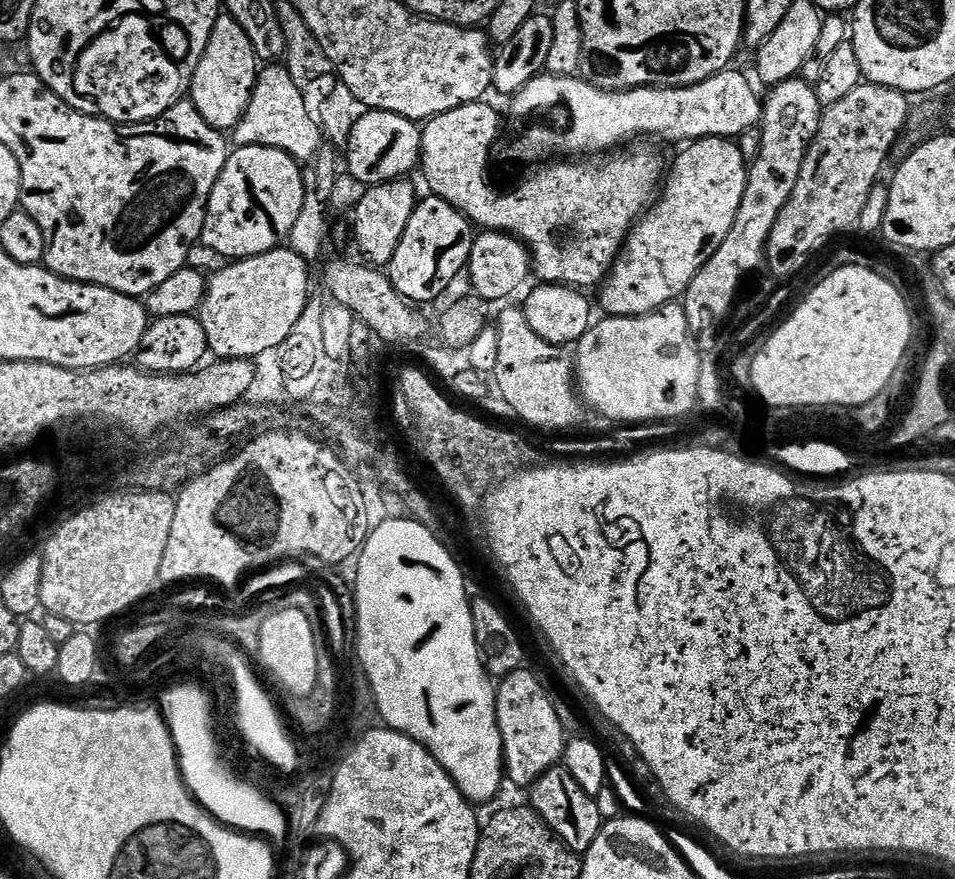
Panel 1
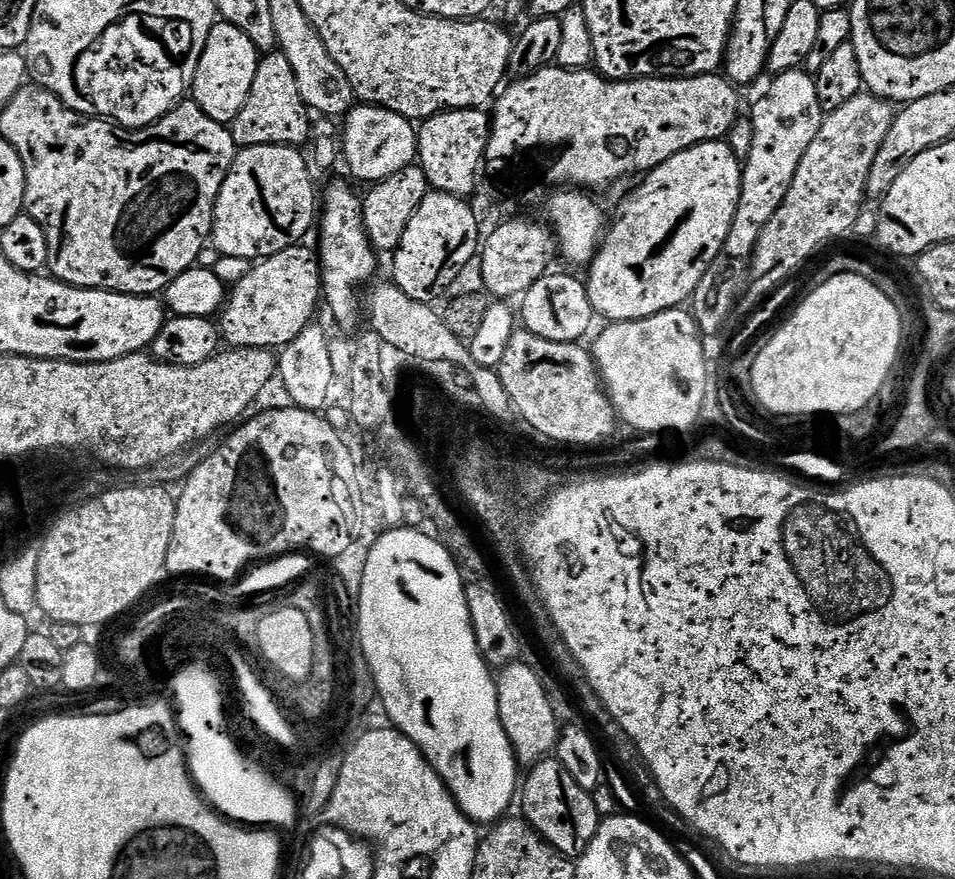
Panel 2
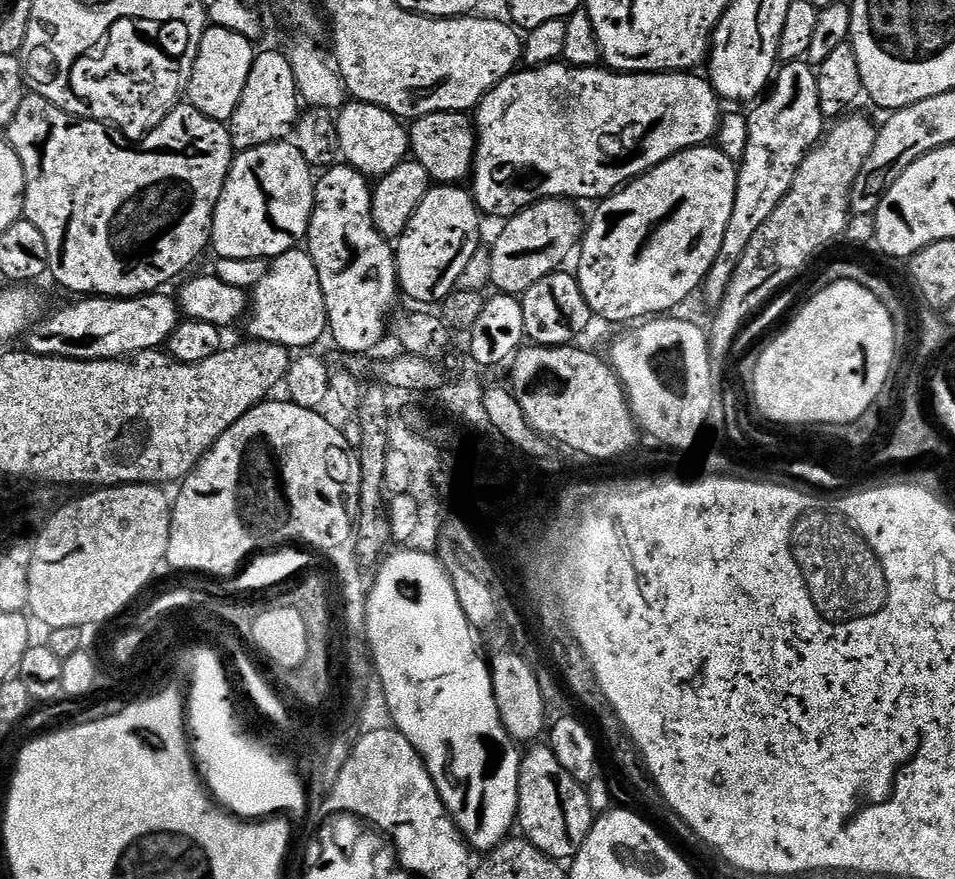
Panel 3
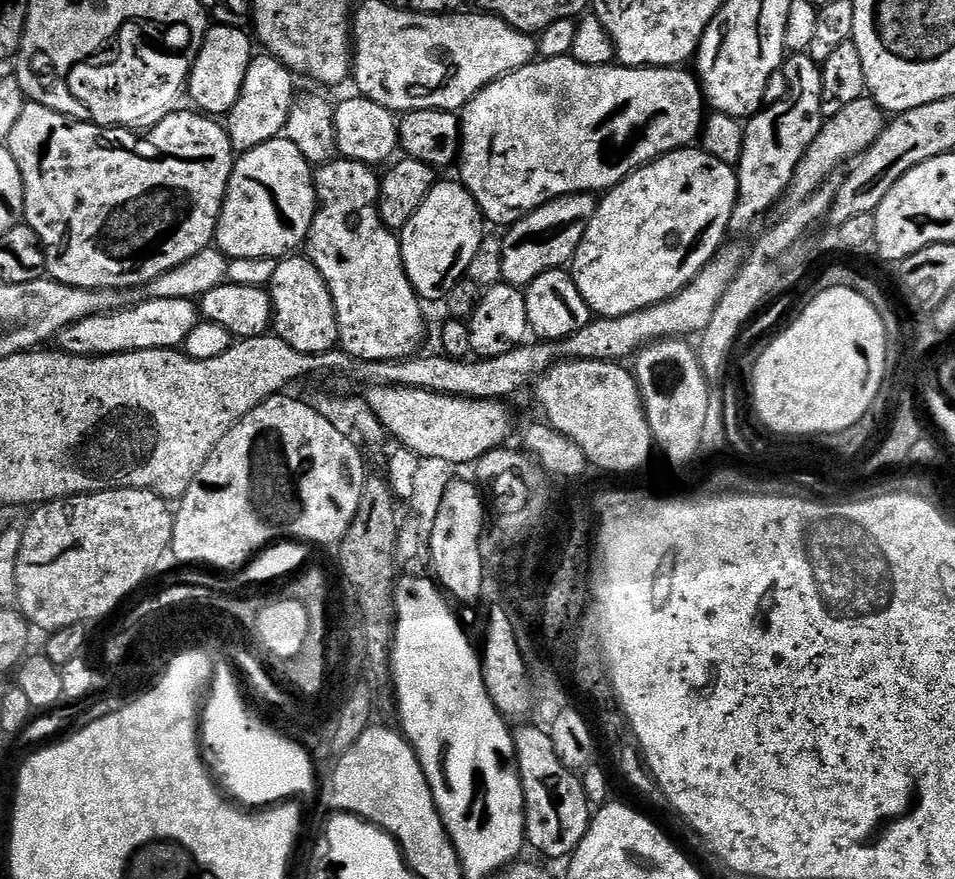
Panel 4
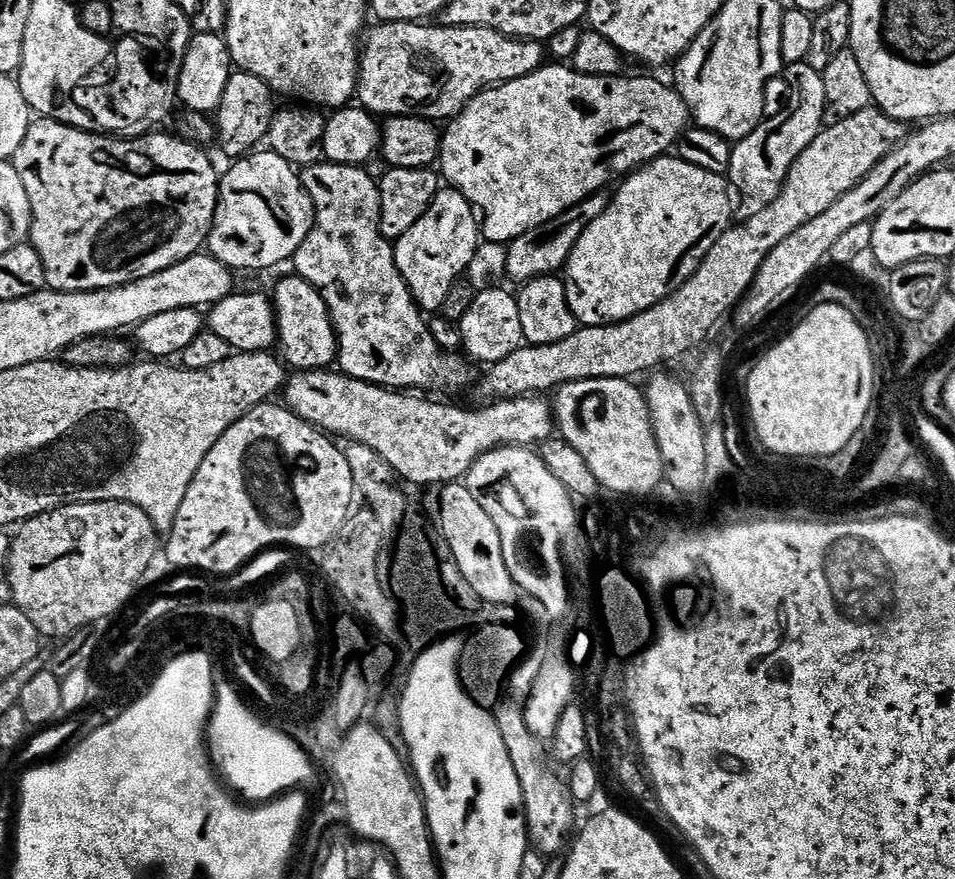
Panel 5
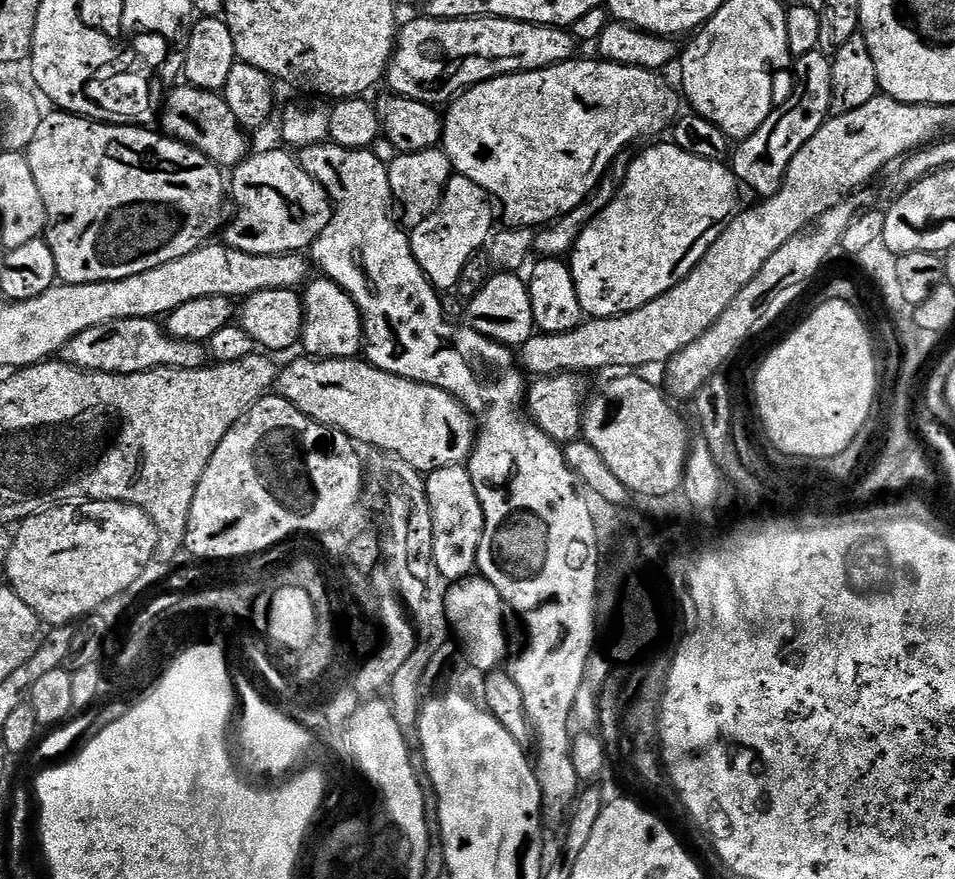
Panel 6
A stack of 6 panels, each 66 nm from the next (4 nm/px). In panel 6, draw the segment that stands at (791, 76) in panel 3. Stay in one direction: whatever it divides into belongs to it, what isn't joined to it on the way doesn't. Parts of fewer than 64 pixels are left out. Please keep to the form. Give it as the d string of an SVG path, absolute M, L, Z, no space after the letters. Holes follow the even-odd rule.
M817 50L806 54L805 56L795 57L794 68L800 71L800 81L796 84L796 89L792 92L792 97L785 102L784 105L777 107L766 118L766 122L762 122L762 126L750 136L745 136L739 141L740 149L733 151L730 156L730 167L736 173L737 181L741 185L744 184L752 192L757 192L757 197L767 198L772 195L780 186L786 170L790 166L790 162L794 158L794 154L798 154L798 150L802 150L802 146L806 146L806 142L810 142L810 138L814 138L814 134L818 134L818 130L824 125L824 121L829 119L832 112L832 61L823 52Z

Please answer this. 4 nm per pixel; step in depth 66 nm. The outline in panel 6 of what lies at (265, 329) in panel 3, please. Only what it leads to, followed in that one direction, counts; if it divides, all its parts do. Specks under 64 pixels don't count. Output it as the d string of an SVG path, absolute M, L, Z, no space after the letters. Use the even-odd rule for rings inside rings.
M327 278L313 279L307 285L308 293L302 299L306 309L306 319L302 333L302 348L307 355L321 360L346 360L361 355L364 339L364 321L348 293Z

